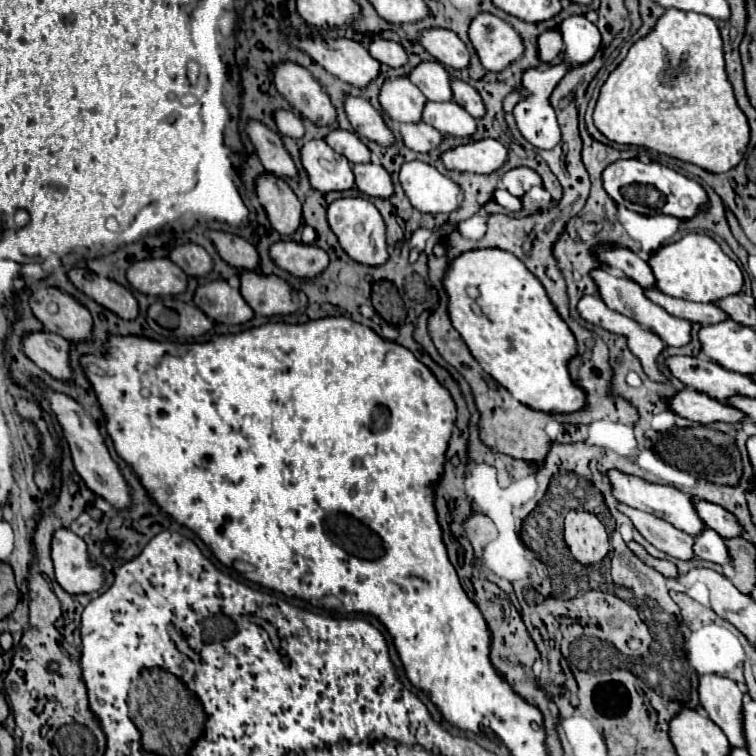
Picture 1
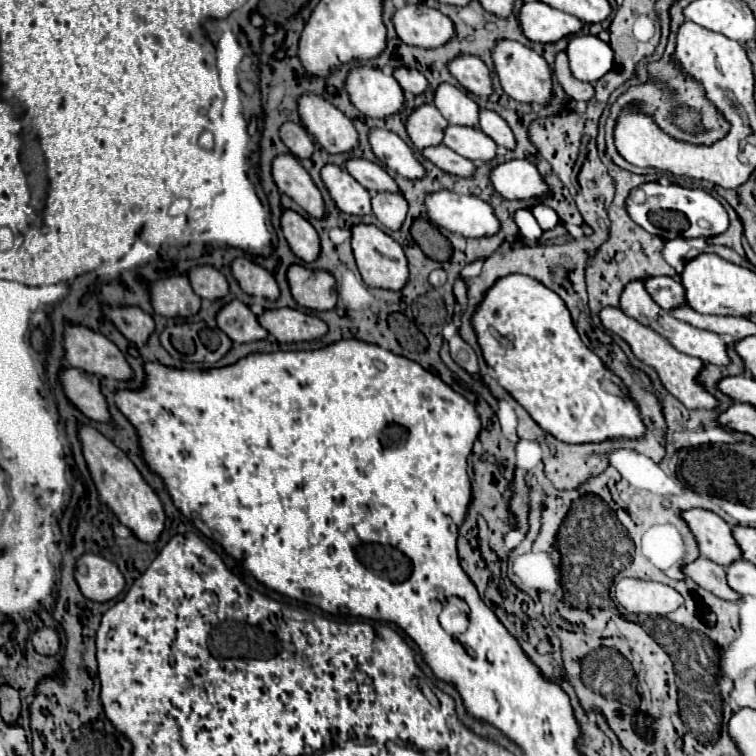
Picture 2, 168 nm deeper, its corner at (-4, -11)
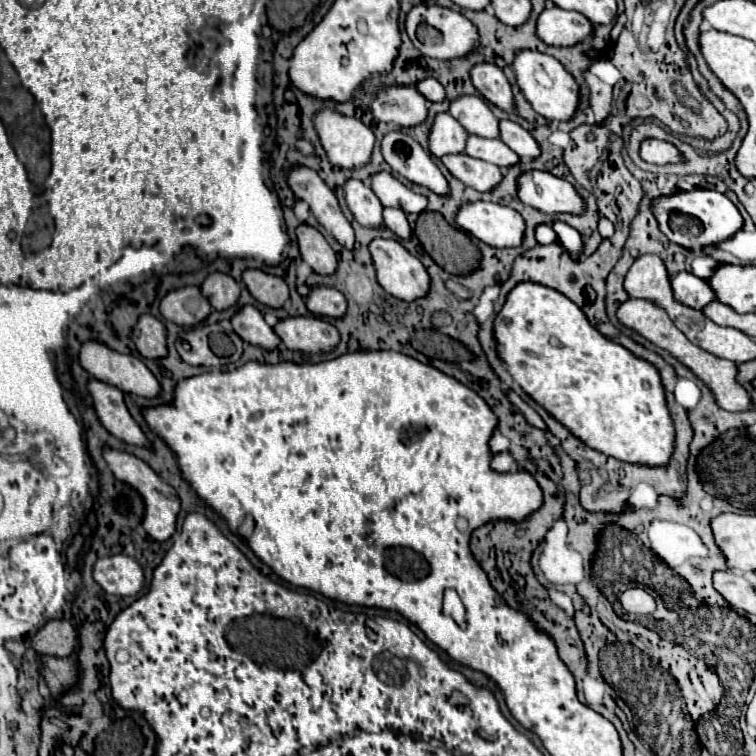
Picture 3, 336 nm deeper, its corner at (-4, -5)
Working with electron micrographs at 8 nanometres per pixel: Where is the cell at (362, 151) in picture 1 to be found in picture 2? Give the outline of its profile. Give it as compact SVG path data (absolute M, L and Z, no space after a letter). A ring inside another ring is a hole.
M349 159L347 169L369 191L399 193L399 187L397 187L395 179L377 163L371 163L367 159Z

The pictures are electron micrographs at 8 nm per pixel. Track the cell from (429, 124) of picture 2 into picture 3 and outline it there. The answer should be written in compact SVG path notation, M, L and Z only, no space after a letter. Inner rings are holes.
M437 113L429 129L429 151L435 157L447 153L463 153L467 141L467 131L449 113Z

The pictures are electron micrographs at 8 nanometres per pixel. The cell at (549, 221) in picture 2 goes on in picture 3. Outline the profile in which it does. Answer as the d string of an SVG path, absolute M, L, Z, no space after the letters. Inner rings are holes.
M553 221L551 227L557 233L559 243L571 253L573 259L577 259L581 255L581 233L575 231L571 225L567 225L563 221Z

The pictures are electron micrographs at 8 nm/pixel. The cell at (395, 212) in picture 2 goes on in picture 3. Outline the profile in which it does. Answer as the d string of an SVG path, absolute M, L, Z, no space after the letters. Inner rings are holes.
M385 207L383 209L383 223L397 235L403 239L411 237L411 227L407 223L407 217L403 213L403 209L399 207Z

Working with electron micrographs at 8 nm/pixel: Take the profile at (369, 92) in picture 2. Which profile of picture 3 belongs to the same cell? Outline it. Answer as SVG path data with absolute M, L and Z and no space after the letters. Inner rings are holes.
M381 85L369 109L375 119L385 121L385 123L397 123L399 127L413 127L427 117L425 97L417 89L407 89L407 85Z

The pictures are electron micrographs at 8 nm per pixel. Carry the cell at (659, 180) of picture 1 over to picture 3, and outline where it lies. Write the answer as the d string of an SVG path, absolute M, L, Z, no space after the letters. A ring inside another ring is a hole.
M693 189L693 191L677 191L671 195L659 195L651 203L653 215L659 223L661 233L687 249L701 249L705 245L715 245L743 227L743 217L737 207L715 189Z

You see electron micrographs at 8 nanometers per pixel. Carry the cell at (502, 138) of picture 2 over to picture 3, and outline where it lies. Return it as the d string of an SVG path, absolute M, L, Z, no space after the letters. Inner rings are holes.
M499 121L499 131L501 131L501 141L505 145L509 145L519 157L527 157L527 159L533 159L539 155L539 147L535 143L535 139L531 137L529 131L525 131L519 123L515 121Z

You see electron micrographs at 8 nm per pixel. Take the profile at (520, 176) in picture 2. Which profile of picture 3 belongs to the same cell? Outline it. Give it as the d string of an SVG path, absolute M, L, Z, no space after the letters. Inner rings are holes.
M523 171L517 177L517 197L543 213L583 213L583 199L575 187L547 171Z

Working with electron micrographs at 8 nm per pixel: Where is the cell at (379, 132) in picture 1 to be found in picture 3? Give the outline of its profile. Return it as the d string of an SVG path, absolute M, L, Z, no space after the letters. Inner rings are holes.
M389 131L381 141L381 153L389 167L411 183L427 187L439 195L449 193L447 179L413 137L401 131Z

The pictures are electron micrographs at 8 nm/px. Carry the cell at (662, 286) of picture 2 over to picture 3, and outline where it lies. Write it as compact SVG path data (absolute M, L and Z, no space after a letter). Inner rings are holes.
M683 271L671 277L671 291L675 301L691 309L703 309L707 303L715 301L711 287L689 271Z

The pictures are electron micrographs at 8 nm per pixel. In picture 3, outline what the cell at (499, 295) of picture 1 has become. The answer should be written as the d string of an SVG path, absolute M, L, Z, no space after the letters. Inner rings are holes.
M521 281L511 289L503 309L493 323L497 355L507 373L521 385L521 389L537 401L549 415L553 415L565 429L581 439L591 449L629 463L665 465L673 453L673 421L667 411L659 371L645 359L599 335L583 315L583 311L563 293L533 283Z

